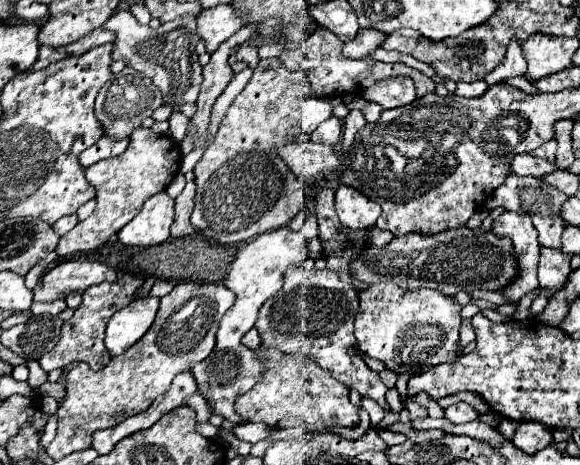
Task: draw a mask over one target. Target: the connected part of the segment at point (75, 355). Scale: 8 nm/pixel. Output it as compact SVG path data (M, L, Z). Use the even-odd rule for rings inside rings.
M123 273L115 283L101 283L101 285L93 285L93 287L85 289L81 293L83 301L75 309L75 315L69 321L65 321L63 327L61 327L59 343L49 351L49 355L43 355L39 359L39 365L45 371L53 371L53 369L63 369L63 367L67 367L73 361L85 361L93 371L103 369L109 363L109 359L111 359L109 351L103 345L105 327L107 327L107 323L109 323L109 319L111 319L111 315L115 311L127 307L135 299L135 295L141 289L143 281L145 279L141 275Z

